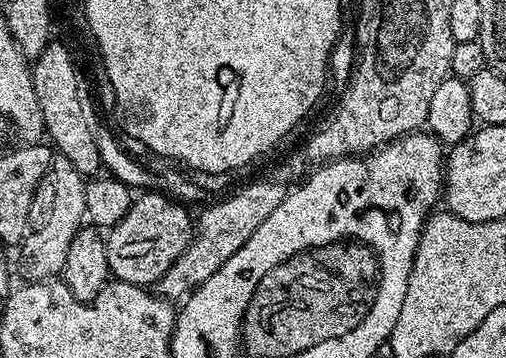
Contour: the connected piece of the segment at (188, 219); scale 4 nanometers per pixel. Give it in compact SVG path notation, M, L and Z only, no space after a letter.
M149 191L132 199L129 214L125 214L125 218L121 218L105 236L111 276L140 286L158 285L159 279L191 245L193 235L193 216L182 208L184 205L174 204L159 192Z

